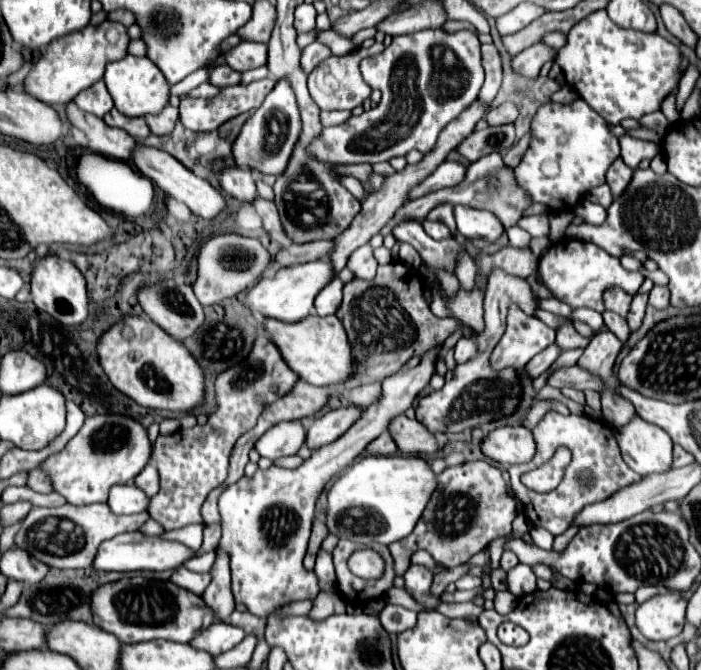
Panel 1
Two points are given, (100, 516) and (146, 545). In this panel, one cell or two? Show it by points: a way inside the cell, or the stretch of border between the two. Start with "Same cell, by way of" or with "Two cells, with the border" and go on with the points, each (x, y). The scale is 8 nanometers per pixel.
Two cells, with the border (92, 567), (98, 549), (100, 548), (100, 545), (103, 542), (106, 542), (107, 540), (110, 540), (111, 538), (118, 536), (119, 534), (139, 531)

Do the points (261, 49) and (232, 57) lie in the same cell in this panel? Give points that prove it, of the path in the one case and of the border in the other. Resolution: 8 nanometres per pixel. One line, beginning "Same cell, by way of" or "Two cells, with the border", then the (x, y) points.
Same cell, by way of (246, 51)

